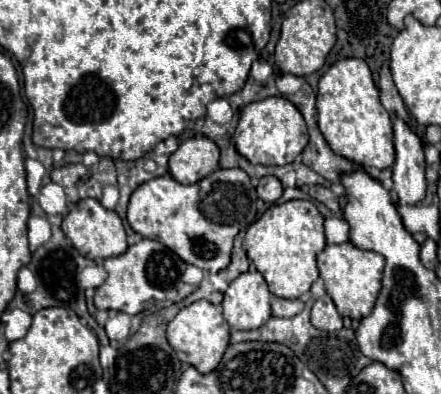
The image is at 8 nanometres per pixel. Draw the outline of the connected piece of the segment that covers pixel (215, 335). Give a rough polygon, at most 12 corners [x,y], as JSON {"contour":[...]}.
{"contour":[[183,307],[167,339],[183,363],[211,373],[229,345],[221,307]]}

